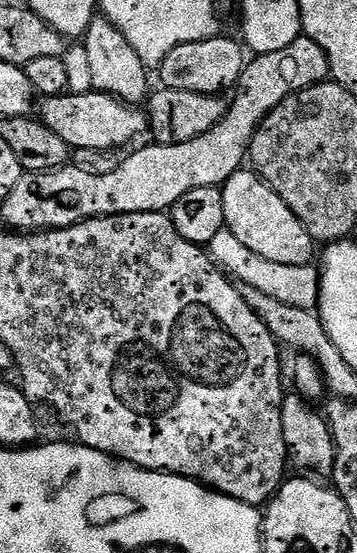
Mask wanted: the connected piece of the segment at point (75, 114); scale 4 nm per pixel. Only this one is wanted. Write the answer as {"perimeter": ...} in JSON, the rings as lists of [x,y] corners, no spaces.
{"perimeter":[[[89,91],[86,93],[67,92],[65,96],[44,96],[36,108],[37,119],[44,126],[56,130],[64,142],[75,150],[122,150],[125,144],[133,145],[141,132],[148,128],[148,116],[141,107],[125,104],[107,92]]]}

